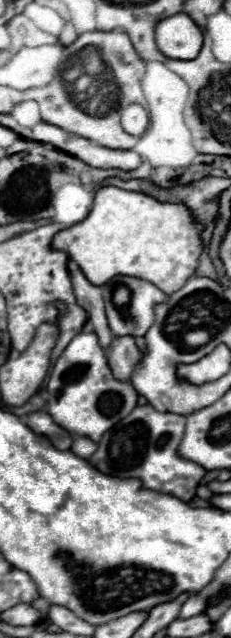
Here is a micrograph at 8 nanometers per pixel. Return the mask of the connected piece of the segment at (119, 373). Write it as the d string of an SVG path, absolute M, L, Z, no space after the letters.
M132 337L112 339L108 363L110 363L110 371L114 373L114 379L128 383L134 373L134 365L138 365L138 361L142 361L142 353Z

